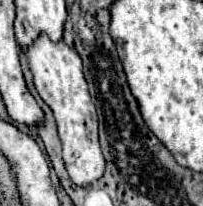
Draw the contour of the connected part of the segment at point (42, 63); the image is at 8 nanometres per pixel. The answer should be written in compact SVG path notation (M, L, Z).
M46 35L38 37L38 41L26 51L30 71L34 75L34 85L42 101L52 109L58 137L62 141L62 159L66 171L74 185L88 187L98 181L104 173L104 155L98 143L98 119L96 107L90 99L88 85L82 71L82 61L74 47L68 47L64 41L52 43Z

